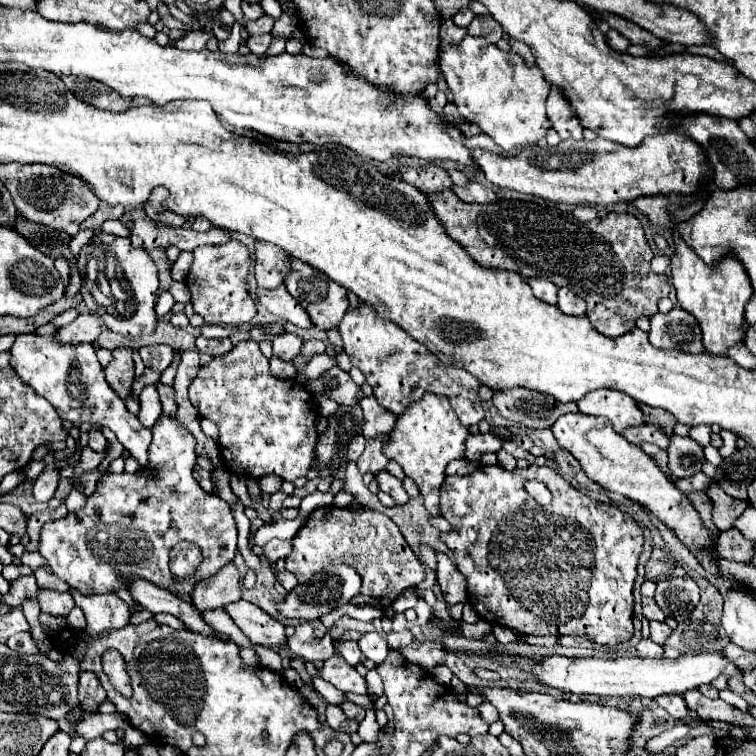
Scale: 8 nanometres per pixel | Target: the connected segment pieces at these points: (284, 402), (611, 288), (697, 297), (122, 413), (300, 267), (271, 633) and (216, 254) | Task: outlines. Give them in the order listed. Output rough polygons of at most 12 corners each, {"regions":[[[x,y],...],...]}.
{"regions":[[[258,342],[202,366],[190,402],[228,472],[306,476],[314,396]],[[428,196],[480,266],[548,278],[604,336],[670,294],[640,220]],[[674,232],[672,284],[710,356],[744,338],[754,290],[732,256],[708,268]],[[20,334],[10,364],[62,420],[112,430],[142,468],[152,432],[92,344]],[[290,258],[286,288],[330,330],[348,310],[348,292]],[[246,600],[224,610],[252,644],[290,650],[286,628]],[[200,246],[186,276],[206,324],[256,316],[250,250]]]}

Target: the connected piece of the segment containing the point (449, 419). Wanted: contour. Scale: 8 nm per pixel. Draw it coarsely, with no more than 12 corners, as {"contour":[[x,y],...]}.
{"contour":[[434,392],[398,418],[386,456],[404,468],[432,516],[444,470],[468,428]]}

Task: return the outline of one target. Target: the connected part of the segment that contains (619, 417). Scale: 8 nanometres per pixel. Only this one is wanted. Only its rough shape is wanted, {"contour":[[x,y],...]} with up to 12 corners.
{"contour":[[588,392],[582,414],[608,418],[618,434],[644,422],[624,392]]}

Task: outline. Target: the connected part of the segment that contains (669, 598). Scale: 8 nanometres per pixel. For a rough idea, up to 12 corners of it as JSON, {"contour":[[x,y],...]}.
{"contour":[[690,576],[658,582],[654,600],[684,622],[700,600]]}

